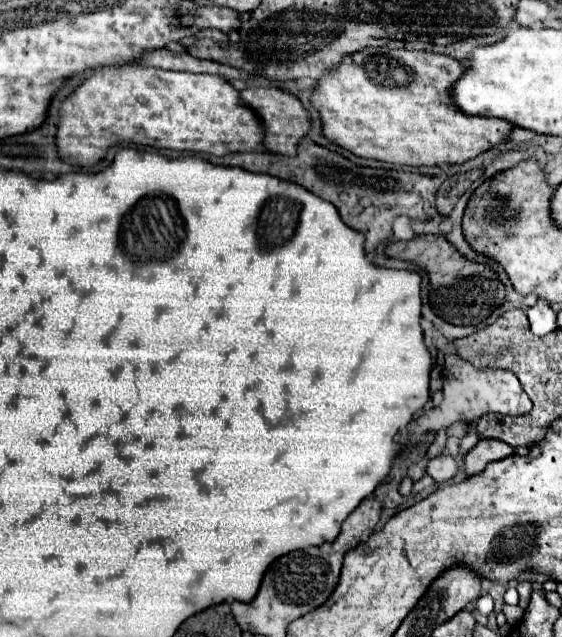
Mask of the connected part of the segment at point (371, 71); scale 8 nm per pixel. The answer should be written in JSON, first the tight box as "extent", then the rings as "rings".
{"extent":[311,48,515,166],"rings":[[[365,48],[355,52],[339,64],[337,70],[327,72],[311,98],[323,120],[323,134],[361,158],[373,158],[381,162],[401,166],[443,166],[465,164],[467,160],[491,150],[509,138],[515,128],[511,122],[499,118],[469,116],[453,106],[451,88],[465,72],[465,66],[443,54],[425,50],[389,50],[389,48]]]}

